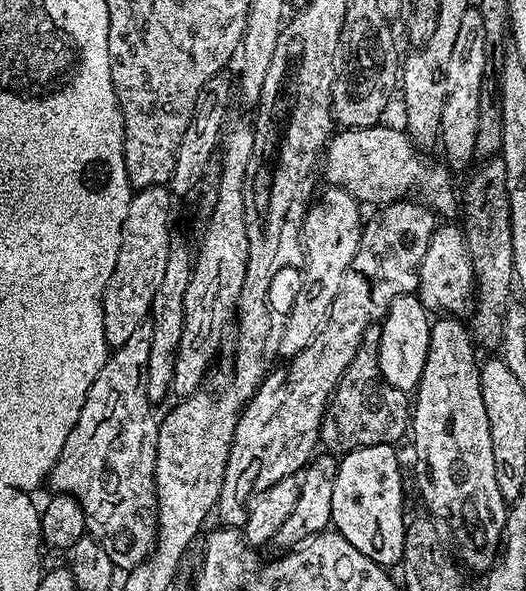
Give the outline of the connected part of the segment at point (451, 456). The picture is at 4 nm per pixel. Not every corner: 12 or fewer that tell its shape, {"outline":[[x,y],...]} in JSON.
{"outline":[[430,325],[412,400],[425,511],[457,559],[499,559],[496,483],[469,327]]}

